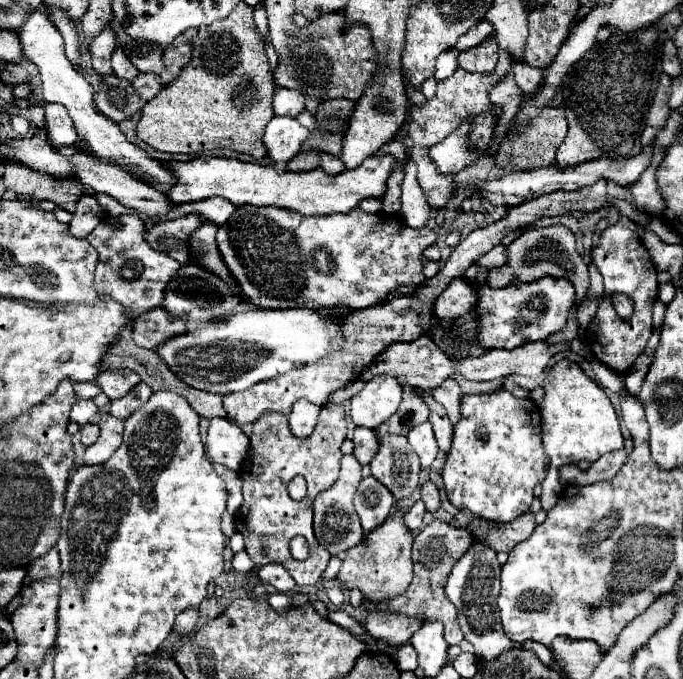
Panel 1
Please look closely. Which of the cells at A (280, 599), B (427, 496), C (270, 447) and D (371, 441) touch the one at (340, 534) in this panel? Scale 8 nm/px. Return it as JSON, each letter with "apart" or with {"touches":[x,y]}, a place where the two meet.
{"A":"apart","B":"apart","C":{"touches":[313,510]},"D":{"touches":[356,459]}}

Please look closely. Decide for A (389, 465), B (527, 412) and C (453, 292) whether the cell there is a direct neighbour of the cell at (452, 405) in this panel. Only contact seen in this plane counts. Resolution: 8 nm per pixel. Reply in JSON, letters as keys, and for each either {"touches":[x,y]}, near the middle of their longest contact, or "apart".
{"A":"apart","B":{"touches":[459,409]},"C":"apart"}

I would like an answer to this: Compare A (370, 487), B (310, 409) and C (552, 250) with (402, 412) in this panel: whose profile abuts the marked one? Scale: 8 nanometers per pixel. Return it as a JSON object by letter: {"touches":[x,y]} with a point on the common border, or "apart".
{"A":"apart","B":"apart","C":"apart"}

